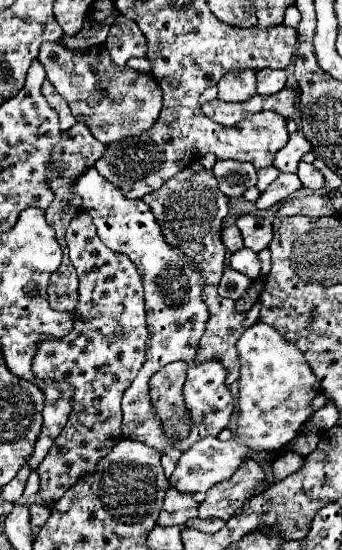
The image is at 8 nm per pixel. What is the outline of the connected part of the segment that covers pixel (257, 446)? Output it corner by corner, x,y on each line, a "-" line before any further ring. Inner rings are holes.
255,323
237,341
239,351
239,397
245,397
245,405
237,405
237,433
235,439
221,441
217,437
205,437
185,451
169,477
169,485
181,493
205,493
213,485
231,479
233,471
253,453
279,453
297,435
299,429
313,417
315,409
311,401
321,389
319,379
307,369
303,353
295,345
287,345
271,325

